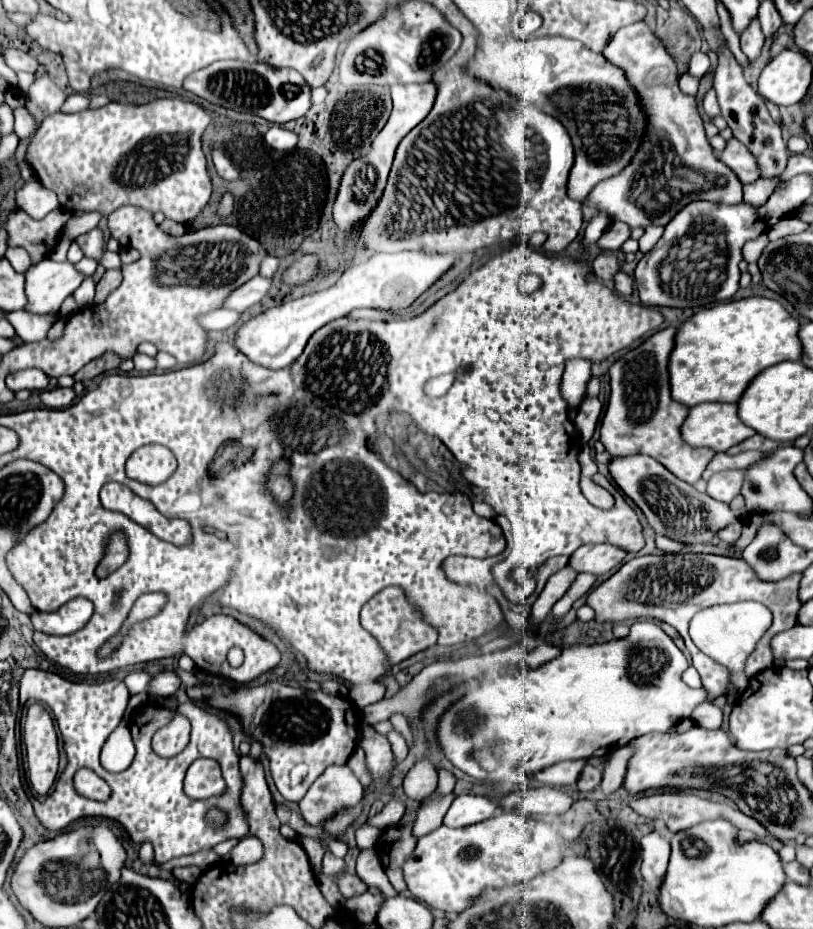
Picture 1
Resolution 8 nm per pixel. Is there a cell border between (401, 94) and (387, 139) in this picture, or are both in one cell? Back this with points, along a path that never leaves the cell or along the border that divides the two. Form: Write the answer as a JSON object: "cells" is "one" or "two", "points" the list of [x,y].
{"cells":"one","points":[[408,112],[387,138]]}

